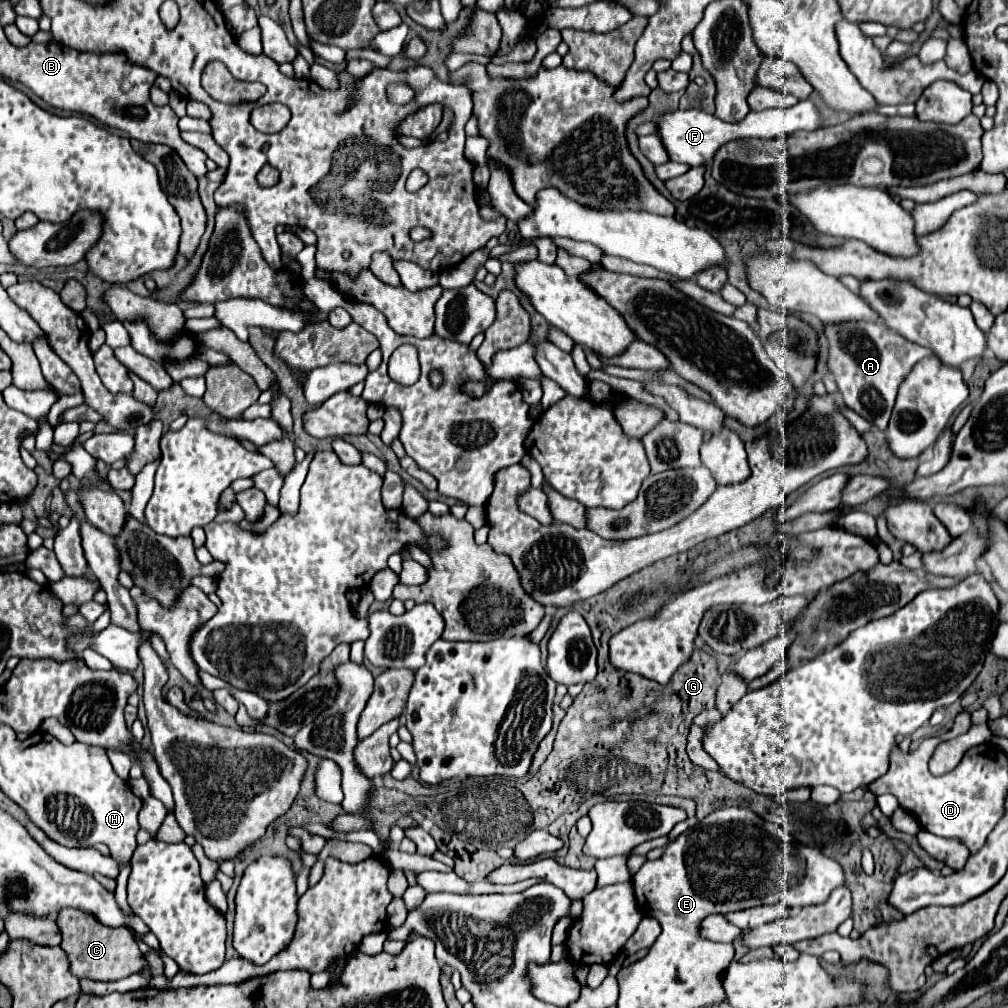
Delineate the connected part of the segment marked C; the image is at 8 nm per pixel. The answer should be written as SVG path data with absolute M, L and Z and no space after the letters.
M65 908L57 916L57 924L63 934L61 948L67 952L71 960L71 972L79 978L91 978L91 980L121 980L131 974L139 974L143 970L149 970L149 964L145 956L141 954L137 942L133 940L131 932L127 928L111 928L103 926L101 922L95 922L91 914L83 914L83 910Z

